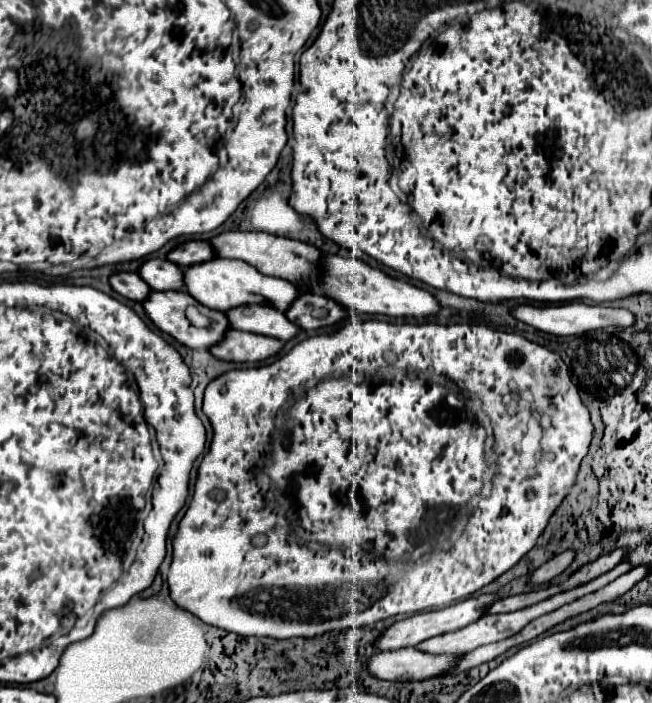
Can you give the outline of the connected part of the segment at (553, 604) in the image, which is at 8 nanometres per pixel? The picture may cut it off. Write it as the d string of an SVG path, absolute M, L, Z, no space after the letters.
M623 562L623 564L617 566L615 570L603 574L601 578L591 580L589 584L583 584L583 586L579 586L579 588L567 590L567 592L563 592L563 594L555 594L555 596L551 596L551 598L547 598L547 600L543 600L543 602L539 602L539 604L533 604L533 606L523 608L523 610L517 610L517 612L507 612L507 614L485 614L485 616L481 616L477 622L473 622L473 624L469 624L469 626L465 626L465 628L461 628L461 630L457 630L457 632L447 632L447 634L439 634L439 636L427 638L427 640L421 642L417 648L423 650L423 652L431 652L431 654L447 654L447 652L451 652L451 654L465 654L465 652L471 652L471 650L475 650L475 648L479 648L479 646L485 646L485 644L493 644L493 642L505 640L505 638L517 634L519 630L523 630L529 622L537 620L539 616L549 614L549 612L553 612L553 610L557 610L557 608L561 608L561 606L565 606L565 604L569 604L569 602L573 602L573 600L577 600L577 598L581 598L581 596L585 596L585 594L597 592L599 588L607 586L609 582L613 582L613 580L619 578L621 574L629 572L631 568L635 568L635 566L629 564L629 562Z

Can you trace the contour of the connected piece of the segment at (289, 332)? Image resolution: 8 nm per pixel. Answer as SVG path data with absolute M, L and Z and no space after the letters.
M239 306L237 310L229 310L227 318L231 322L231 328L261 336L273 336L283 342L289 342L301 330L299 326L289 322L289 318L283 312L271 306Z

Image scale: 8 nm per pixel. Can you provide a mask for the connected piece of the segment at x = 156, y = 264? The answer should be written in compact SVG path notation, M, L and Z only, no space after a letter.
M151 258L141 264L139 276L151 286L151 290L183 290L183 270L167 258Z

